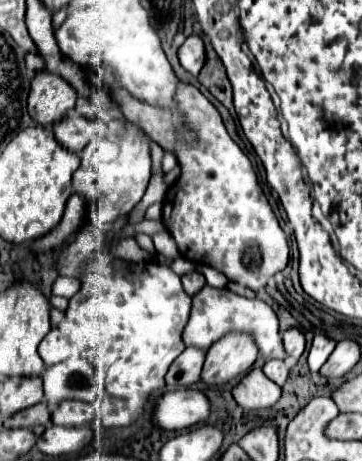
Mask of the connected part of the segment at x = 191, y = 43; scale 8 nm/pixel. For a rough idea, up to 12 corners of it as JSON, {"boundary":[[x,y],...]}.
{"boundary":[[190,35],[178,49],[182,67],[194,77],[200,73],[206,53],[204,41]]}

